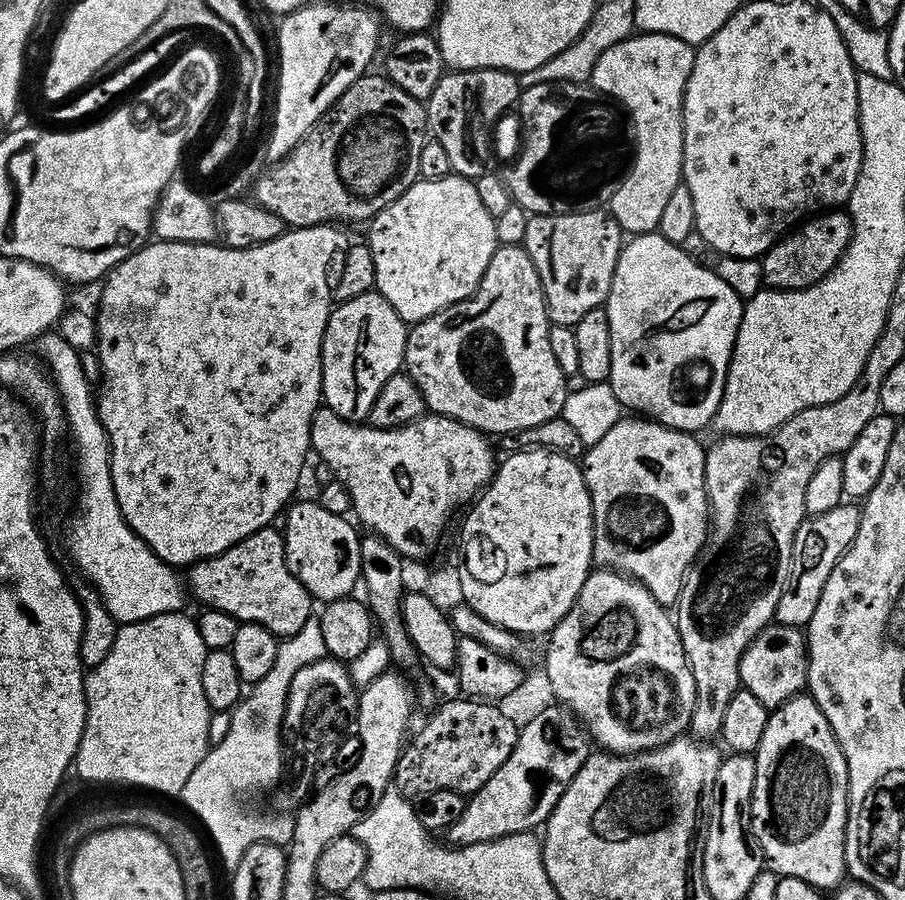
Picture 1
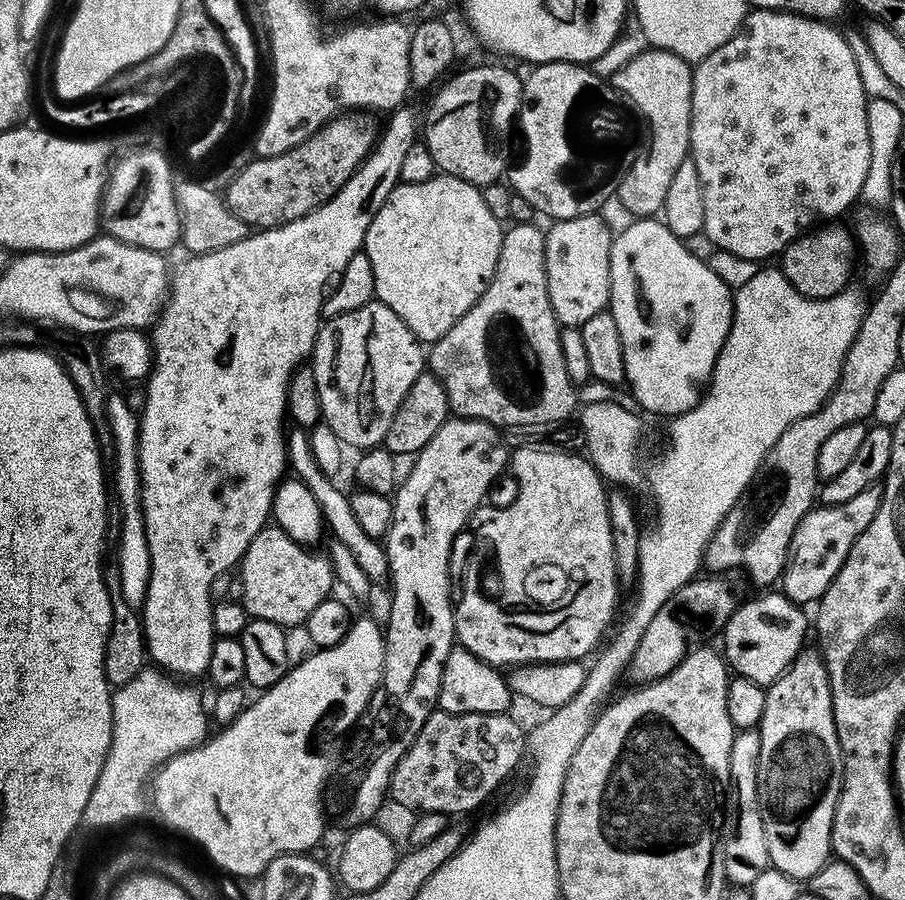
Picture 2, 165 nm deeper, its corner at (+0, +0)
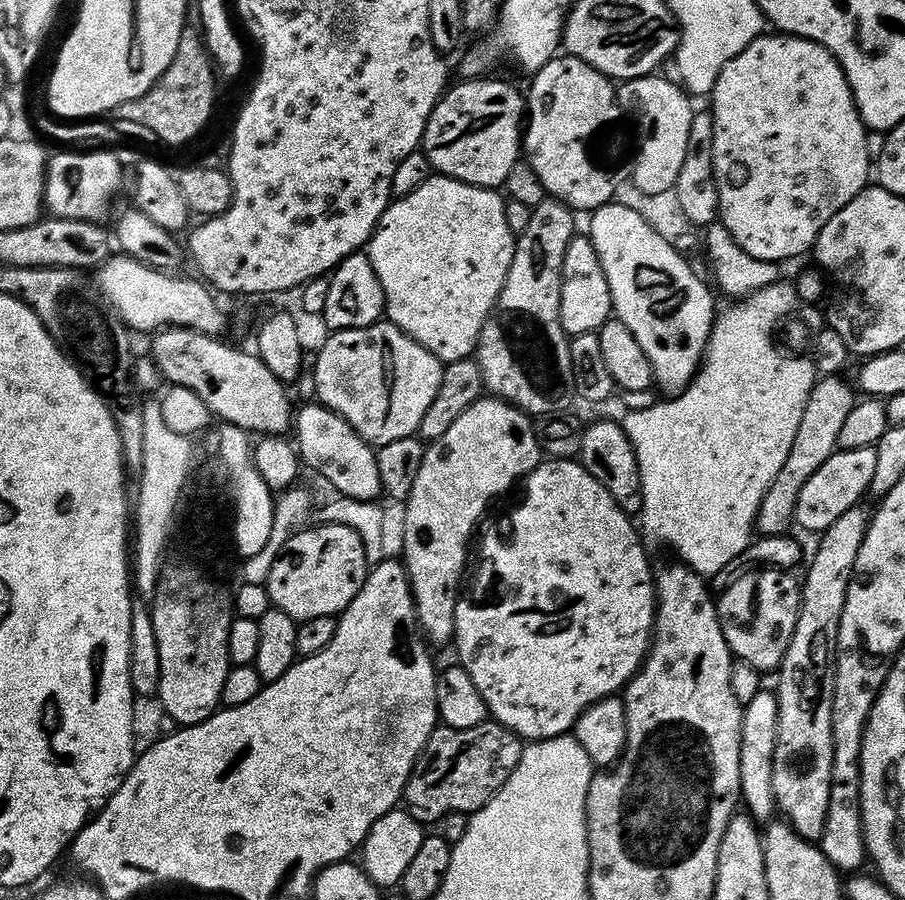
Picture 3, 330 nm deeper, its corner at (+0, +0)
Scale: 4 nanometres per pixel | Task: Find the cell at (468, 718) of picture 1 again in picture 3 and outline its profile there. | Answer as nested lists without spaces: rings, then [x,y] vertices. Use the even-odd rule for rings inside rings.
[[[491,718],[469,728],[437,726],[412,767],[404,787],[402,807],[425,826],[431,825],[431,820],[440,820],[451,812],[476,812],[486,806],[510,774],[514,774],[514,766],[518,766],[523,749],[524,744],[519,736]]]

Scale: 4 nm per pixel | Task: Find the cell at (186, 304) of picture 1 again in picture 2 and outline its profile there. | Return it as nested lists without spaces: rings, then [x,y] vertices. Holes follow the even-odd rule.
[[[401,106],[387,117],[388,125],[385,128],[383,125],[364,163],[325,204],[294,222],[286,222],[277,228],[253,231],[246,238],[242,238],[242,242],[234,242],[234,246],[222,246],[222,250],[214,250],[201,256],[189,255],[188,261],[177,272],[175,269],[171,273],[168,298],[164,301],[164,307],[160,309],[155,324],[150,328],[152,369],[146,379],[148,389],[144,392],[144,413],[141,411],[138,416],[137,454],[140,467],[140,505],[146,526],[146,542],[150,546],[150,582],[142,605],[144,647],[147,649],[147,659],[157,669],[167,672],[173,678],[203,677],[207,673],[210,666],[210,650],[217,638],[212,617],[214,578],[225,575],[229,571],[227,568],[235,569],[246,554],[250,542],[254,542],[254,538],[269,523],[272,515],[272,499],[281,480],[285,479],[286,469],[289,467],[286,427],[284,428],[288,410],[288,384],[292,381],[296,369],[312,355],[312,347],[316,345],[316,336],[322,323],[320,311],[324,305],[326,289],[339,277],[346,262],[350,262],[350,258],[354,258],[354,254],[363,249],[366,230],[370,230],[370,222],[374,222],[378,210],[382,210],[386,198],[390,198],[390,194],[400,183],[404,157],[409,152],[410,146],[418,143],[418,137],[422,132],[422,116],[421,113],[419,116],[414,109],[408,107]]]

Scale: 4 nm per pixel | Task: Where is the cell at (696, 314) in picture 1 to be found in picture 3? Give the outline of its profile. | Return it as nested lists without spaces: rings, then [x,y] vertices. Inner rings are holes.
[[[609,202],[592,209],[591,213],[587,237],[592,241],[606,274],[615,319],[623,322],[626,330],[634,334],[638,346],[642,346],[642,351],[650,362],[655,387],[660,387],[664,394],[679,394],[692,381],[704,358],[704,347],[708,345],[708,335],[712,333],[714,319],[712,292],[704,285],[703,278],[698,274],[700,272],[678,254],[672,241],[656,233],[630,206],[623,202]]]

